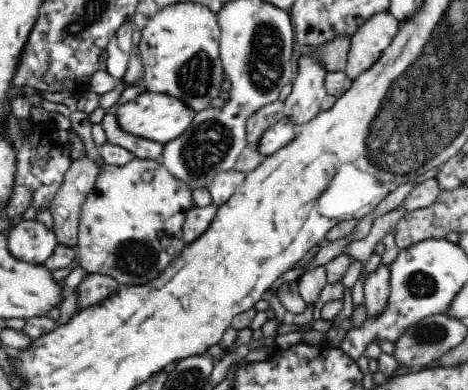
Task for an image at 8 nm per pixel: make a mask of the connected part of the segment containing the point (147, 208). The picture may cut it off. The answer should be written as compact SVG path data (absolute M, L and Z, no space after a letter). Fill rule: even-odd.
M47 100L39 101L38 106L67 117L71 128L85 142L87 156L99 166L93 189L81 205L75 246L78 263L88 273L109 275L125 286L142 286L159 277L167 263L179 257L187 245L182 227L187 213L194 207L192 193L158 160L134 157L122 166L105 163L99 147L93 143L88 114ZM161 239L167 239L167 245Z

